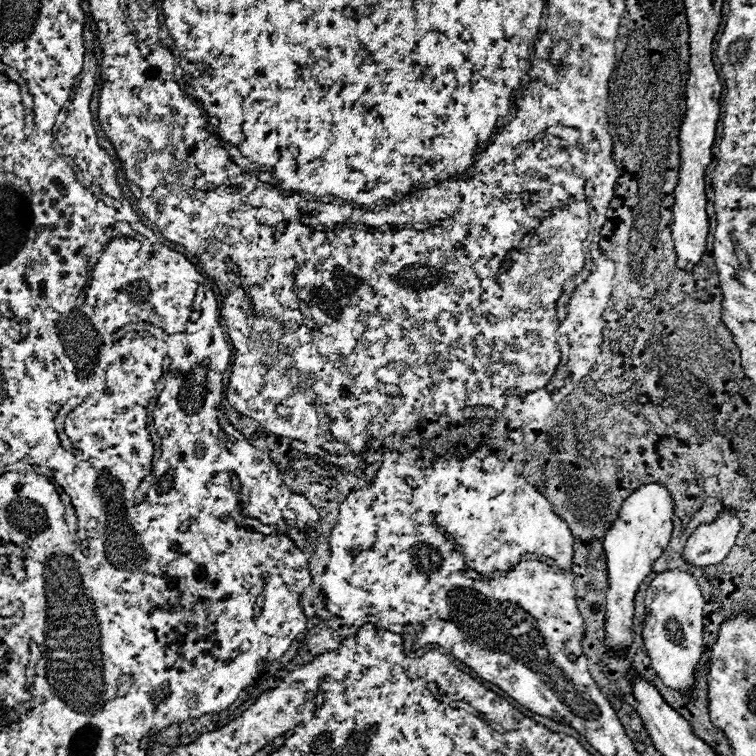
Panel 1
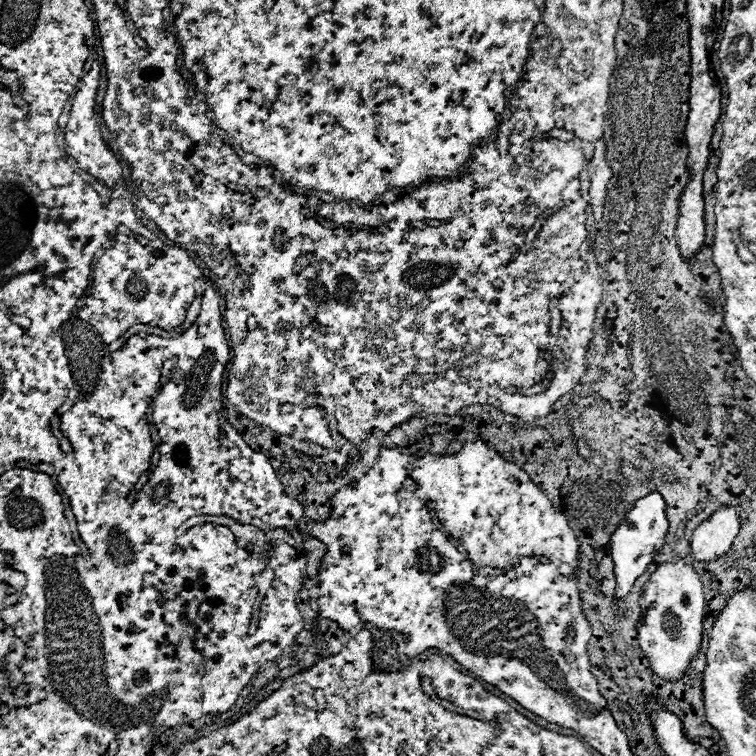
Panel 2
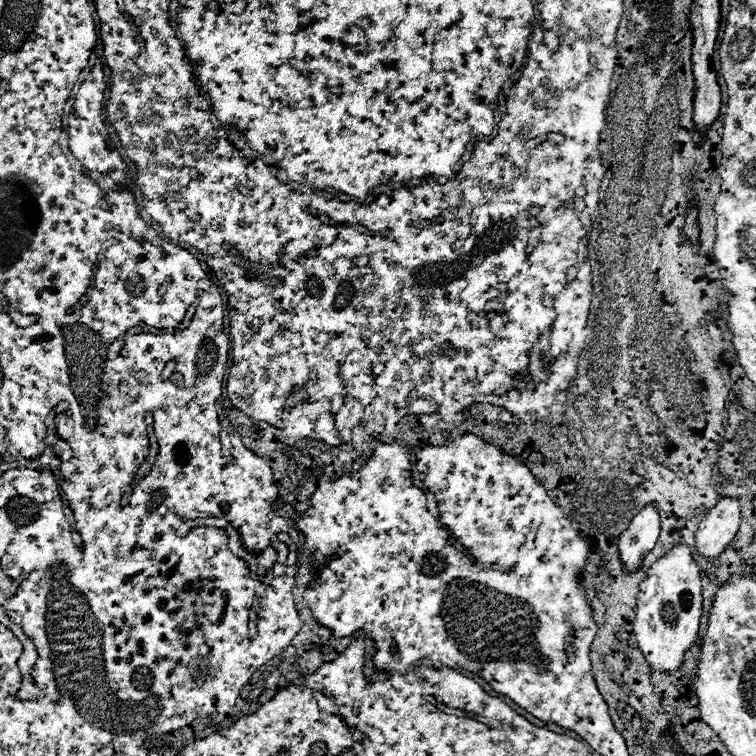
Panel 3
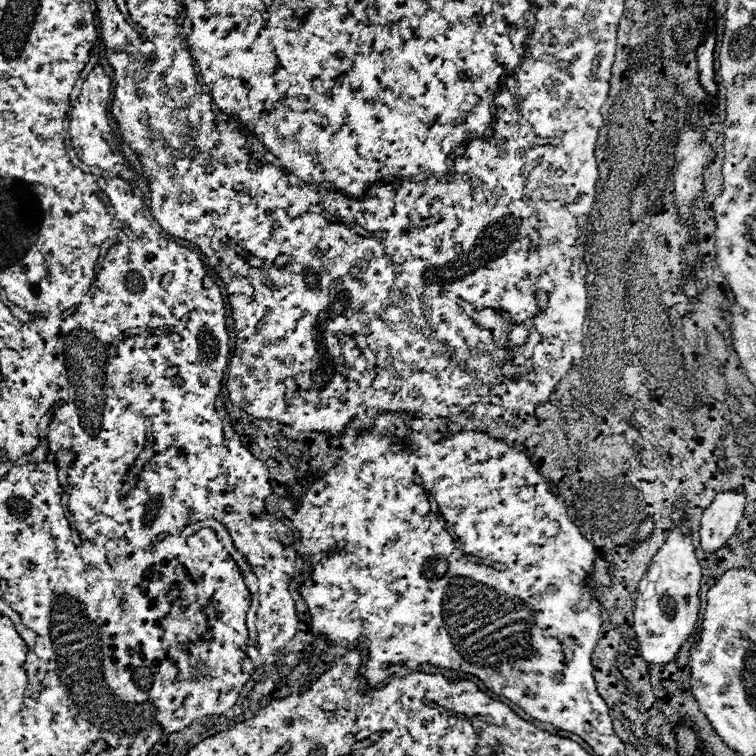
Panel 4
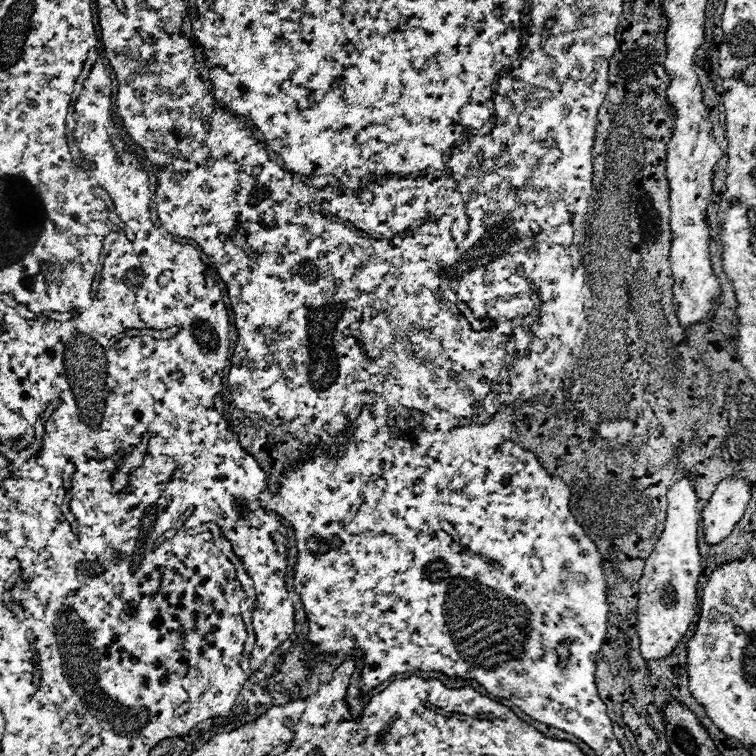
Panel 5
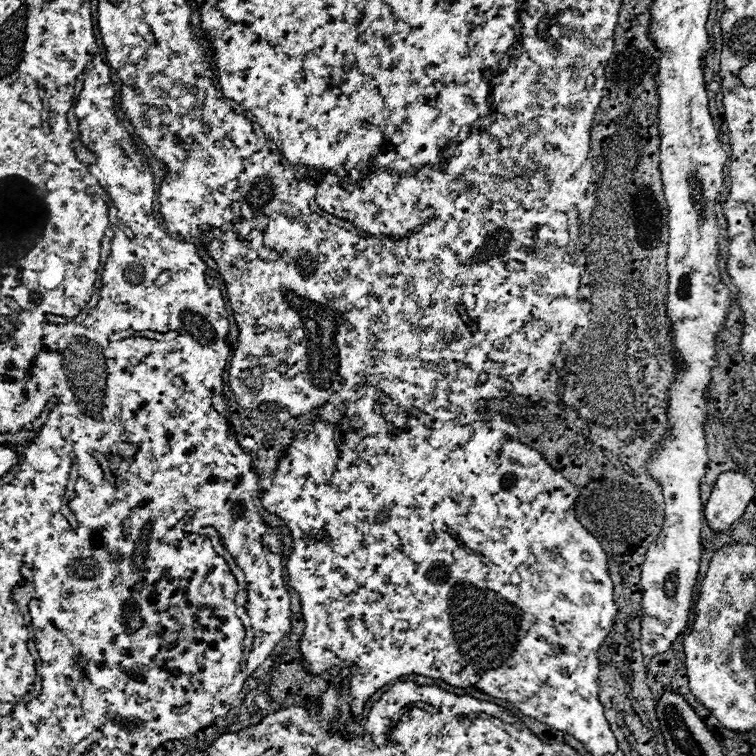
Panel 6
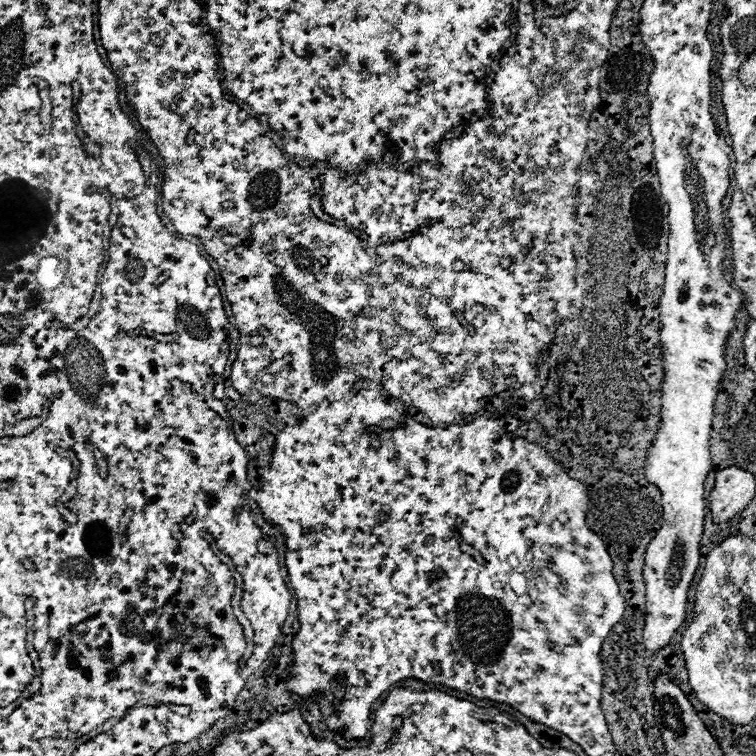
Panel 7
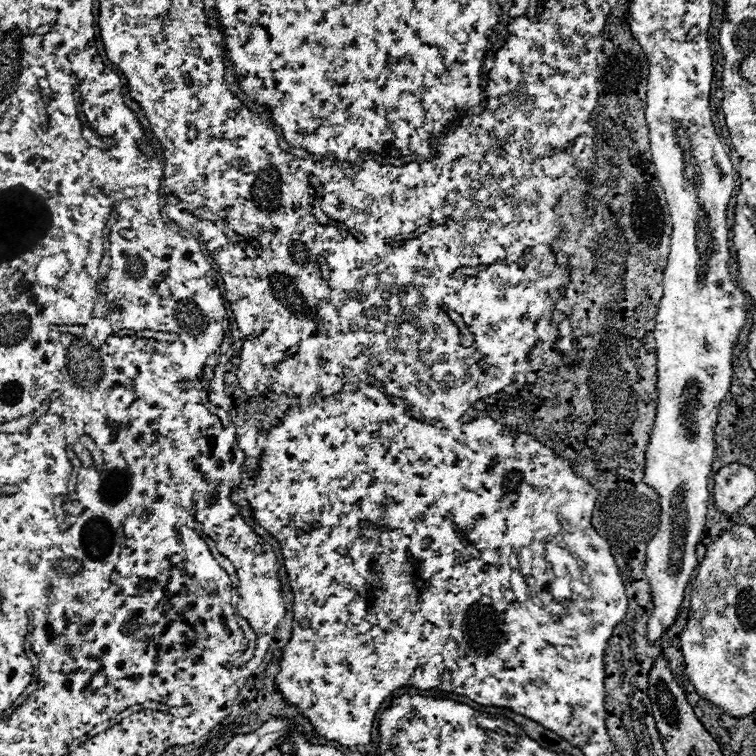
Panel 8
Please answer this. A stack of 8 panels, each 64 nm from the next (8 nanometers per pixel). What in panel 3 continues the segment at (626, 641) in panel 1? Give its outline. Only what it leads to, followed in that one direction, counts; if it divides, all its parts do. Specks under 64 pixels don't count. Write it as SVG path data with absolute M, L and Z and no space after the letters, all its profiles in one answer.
M648 504L638 516L632 518L628 532L624 532L618 540L620 558L628 570L640 566L644 554L648 554L660 534L660 516L654 510L654 504Z

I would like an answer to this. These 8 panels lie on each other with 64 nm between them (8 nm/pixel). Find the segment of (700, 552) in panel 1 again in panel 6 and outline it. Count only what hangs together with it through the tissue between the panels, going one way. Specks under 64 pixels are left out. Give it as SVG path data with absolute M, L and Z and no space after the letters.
M722 472L712 488L704 508L706 522L712 530L722 532L740 518L754 498L754 482L742 472Z

